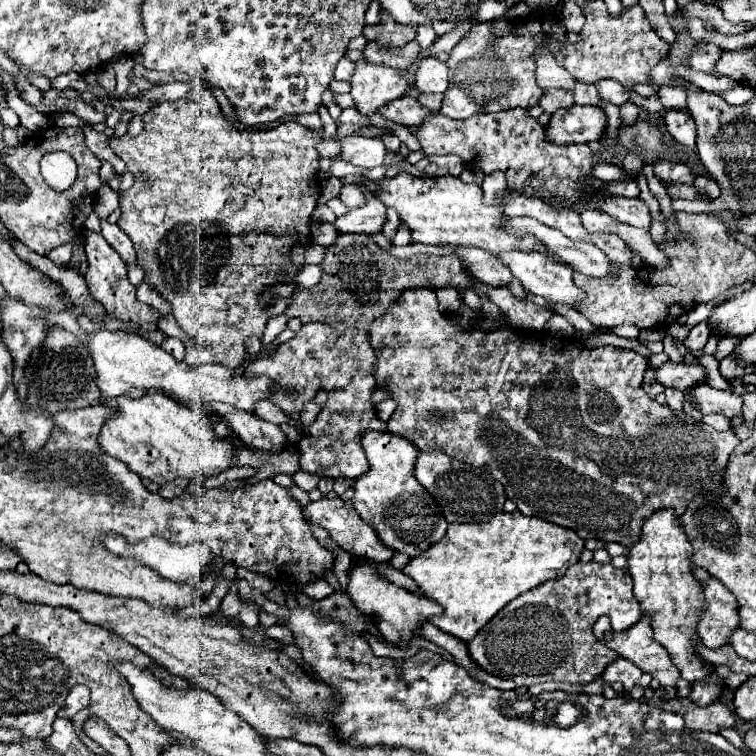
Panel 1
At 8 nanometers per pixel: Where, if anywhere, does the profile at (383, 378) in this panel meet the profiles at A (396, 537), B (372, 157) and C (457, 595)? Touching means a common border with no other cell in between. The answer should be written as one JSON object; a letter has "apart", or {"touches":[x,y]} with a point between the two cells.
{"A":{"touches":[404,438]},"B":"apart","C":{"touches":[552,523]}}

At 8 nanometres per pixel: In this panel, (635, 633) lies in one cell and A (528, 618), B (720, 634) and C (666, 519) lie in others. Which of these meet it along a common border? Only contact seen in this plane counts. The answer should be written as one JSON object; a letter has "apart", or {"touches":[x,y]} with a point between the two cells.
{"A":{"touches":[612,629]},"B":"apart","C":{"touches":[662,645]}}

